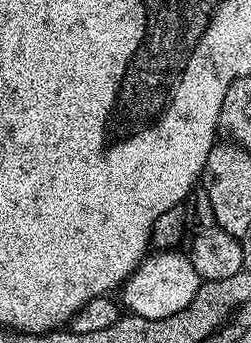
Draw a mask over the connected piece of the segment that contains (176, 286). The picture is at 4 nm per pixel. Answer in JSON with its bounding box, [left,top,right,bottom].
[120,249,203,319]

